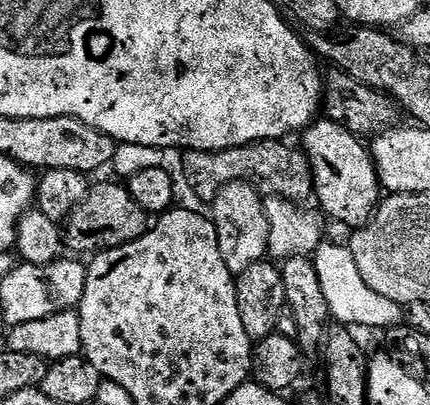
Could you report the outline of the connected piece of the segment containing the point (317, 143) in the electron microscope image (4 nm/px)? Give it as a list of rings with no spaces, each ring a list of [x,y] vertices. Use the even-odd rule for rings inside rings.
[[[327,118],[315,119],[301,133],[300,139],[300,147],[310,160],[310,169],[314,171],[312,196],[315,201],[318,199],[317,207],[336,223],[347,224],[350,230],[369,224],[380,203],[378,171],[369,147],[350,133],[346,126]]]

